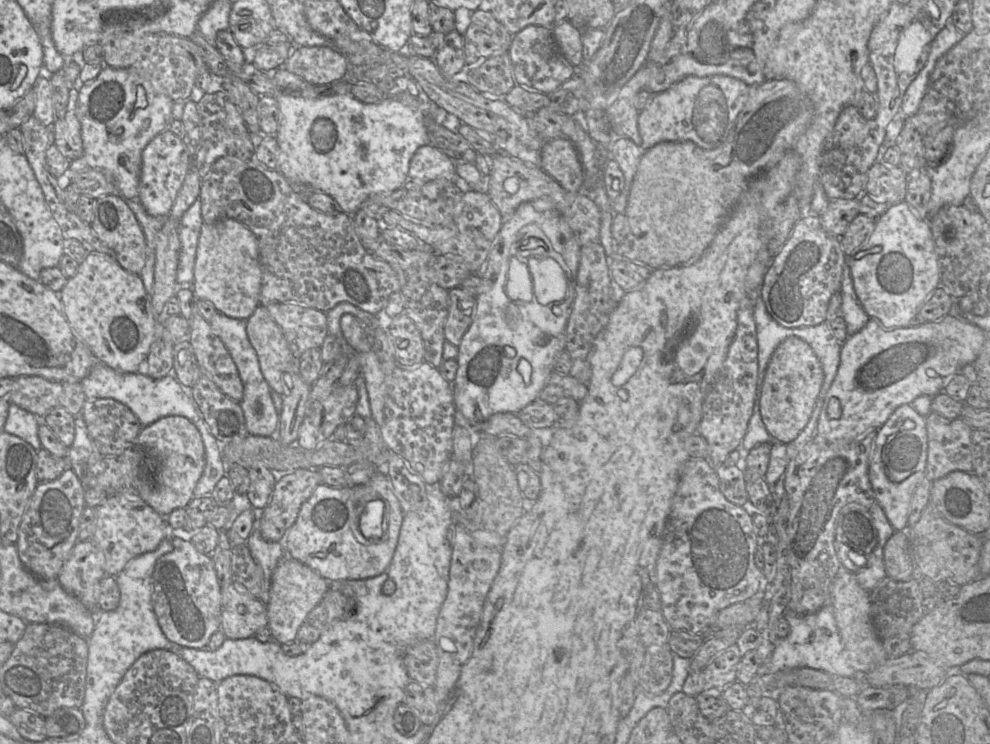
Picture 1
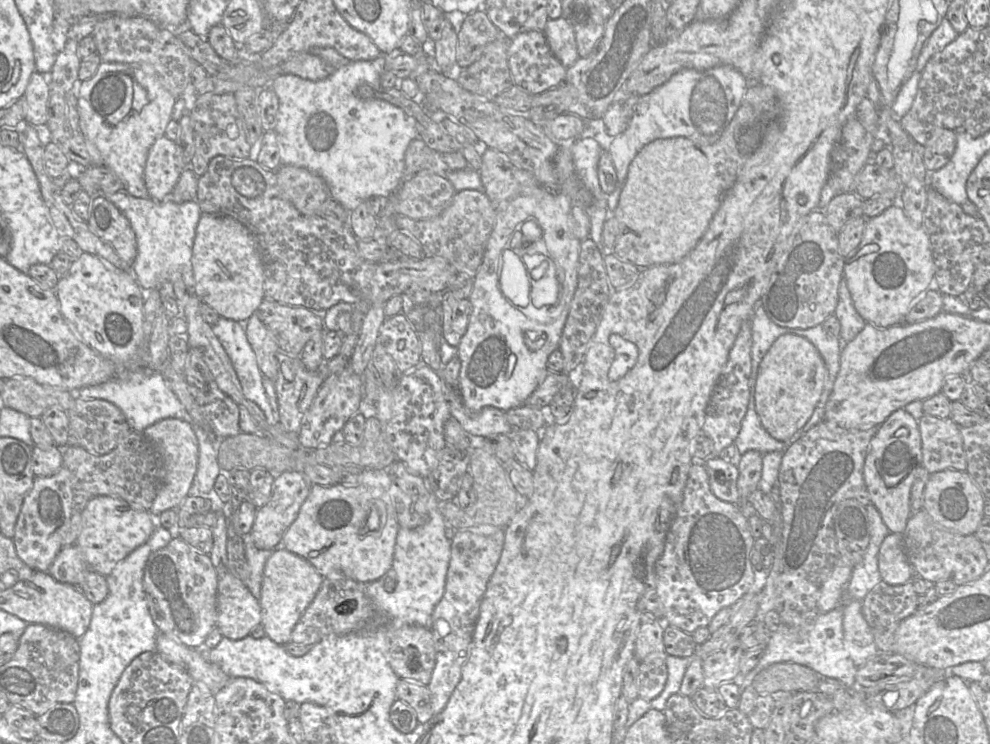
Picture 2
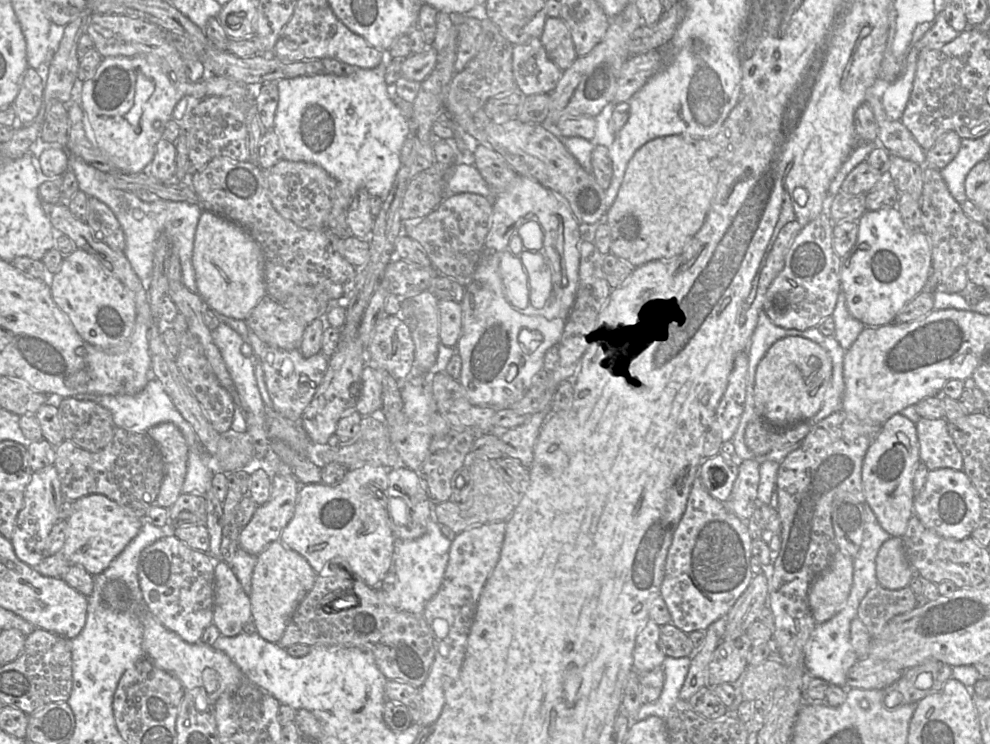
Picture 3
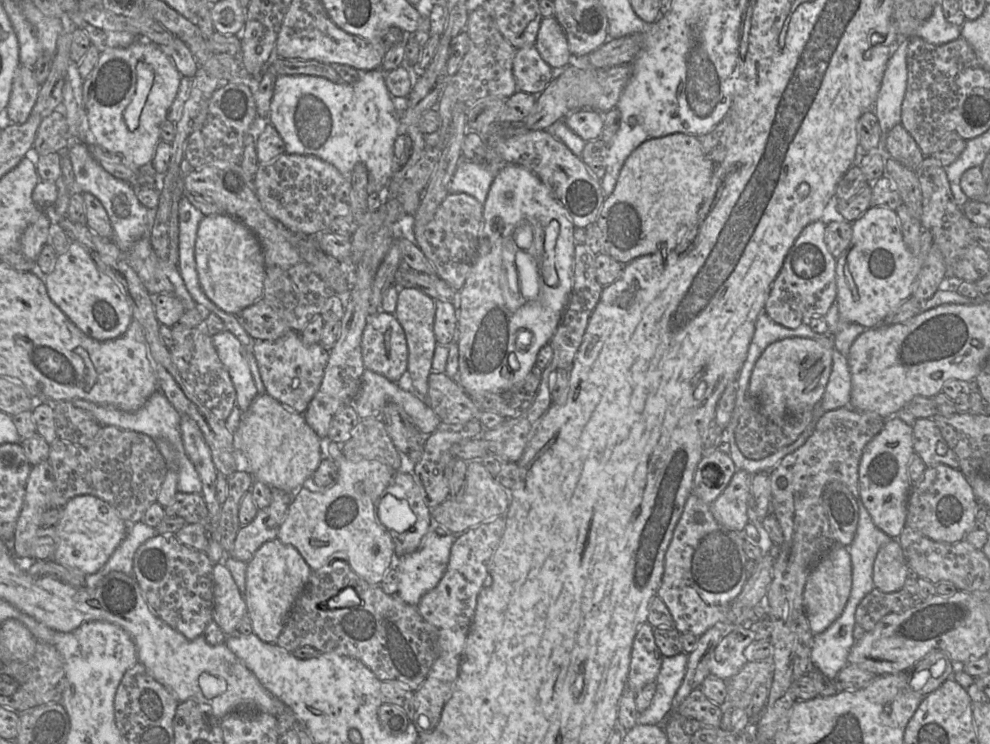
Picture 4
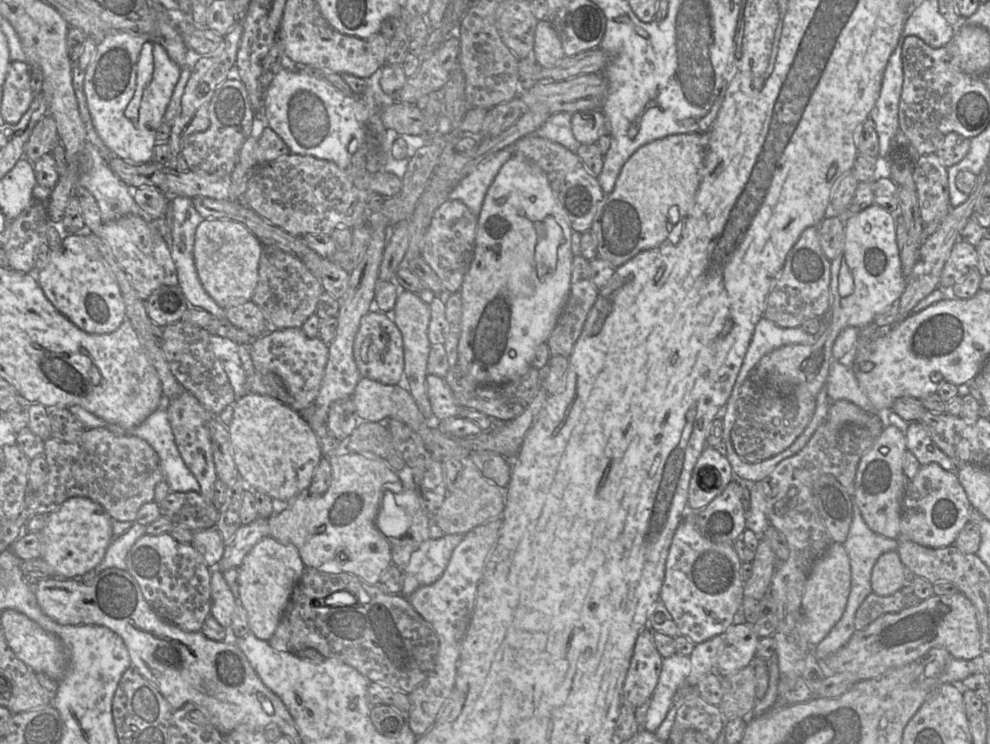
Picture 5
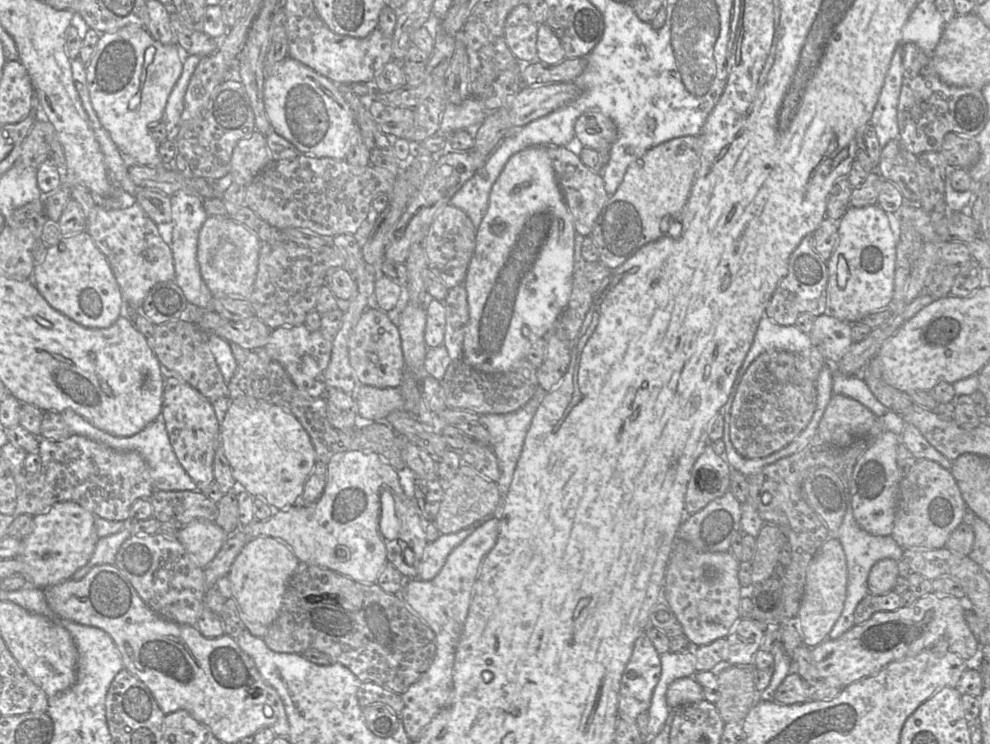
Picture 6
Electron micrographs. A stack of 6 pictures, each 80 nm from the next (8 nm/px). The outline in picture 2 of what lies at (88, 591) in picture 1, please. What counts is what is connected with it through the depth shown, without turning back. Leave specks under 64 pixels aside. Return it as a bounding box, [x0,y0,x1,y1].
[48,544,87,586]

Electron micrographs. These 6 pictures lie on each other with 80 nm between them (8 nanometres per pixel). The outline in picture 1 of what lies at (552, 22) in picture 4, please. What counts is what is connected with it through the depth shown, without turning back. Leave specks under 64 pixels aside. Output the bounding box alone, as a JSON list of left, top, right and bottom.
[551,19,584,68]

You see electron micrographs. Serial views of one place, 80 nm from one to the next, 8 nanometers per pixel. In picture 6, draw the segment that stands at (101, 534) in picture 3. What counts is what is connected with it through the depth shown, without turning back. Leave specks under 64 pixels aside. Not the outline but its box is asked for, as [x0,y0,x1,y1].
[17,501,99,588]

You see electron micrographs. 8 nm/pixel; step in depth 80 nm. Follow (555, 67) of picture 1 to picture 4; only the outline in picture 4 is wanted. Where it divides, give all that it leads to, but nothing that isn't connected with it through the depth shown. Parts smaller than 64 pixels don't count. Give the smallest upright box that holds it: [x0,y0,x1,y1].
[513,44,556,96]

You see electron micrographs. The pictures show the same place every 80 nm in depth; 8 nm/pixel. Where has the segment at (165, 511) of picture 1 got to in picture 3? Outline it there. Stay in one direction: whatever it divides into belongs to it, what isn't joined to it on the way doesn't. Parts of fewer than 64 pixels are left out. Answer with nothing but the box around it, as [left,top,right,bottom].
[146,422,188,508]

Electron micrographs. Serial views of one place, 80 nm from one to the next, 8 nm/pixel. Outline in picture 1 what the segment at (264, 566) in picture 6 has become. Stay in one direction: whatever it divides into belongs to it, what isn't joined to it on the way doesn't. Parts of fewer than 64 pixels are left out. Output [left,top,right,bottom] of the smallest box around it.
[266,555,330,644]

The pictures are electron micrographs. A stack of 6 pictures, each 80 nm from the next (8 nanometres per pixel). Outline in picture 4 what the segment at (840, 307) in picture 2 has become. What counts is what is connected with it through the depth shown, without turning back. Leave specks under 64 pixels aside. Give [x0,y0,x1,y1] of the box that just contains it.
[824,302,866,356]

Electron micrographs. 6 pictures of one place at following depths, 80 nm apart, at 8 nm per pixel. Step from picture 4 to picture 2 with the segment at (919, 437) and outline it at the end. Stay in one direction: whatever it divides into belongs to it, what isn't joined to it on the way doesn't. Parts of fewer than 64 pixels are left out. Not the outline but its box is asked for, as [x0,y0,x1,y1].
[918,415,967,473]

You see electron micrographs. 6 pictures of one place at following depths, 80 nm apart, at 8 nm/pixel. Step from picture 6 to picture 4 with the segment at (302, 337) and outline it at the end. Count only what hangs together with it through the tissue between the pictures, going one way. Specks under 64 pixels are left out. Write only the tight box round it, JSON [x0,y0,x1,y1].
[252,330,329,414]

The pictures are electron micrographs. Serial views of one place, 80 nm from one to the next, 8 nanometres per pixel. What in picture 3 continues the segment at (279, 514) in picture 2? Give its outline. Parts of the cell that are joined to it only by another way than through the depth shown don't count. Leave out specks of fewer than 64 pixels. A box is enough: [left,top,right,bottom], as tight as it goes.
[239,474,301,556]

